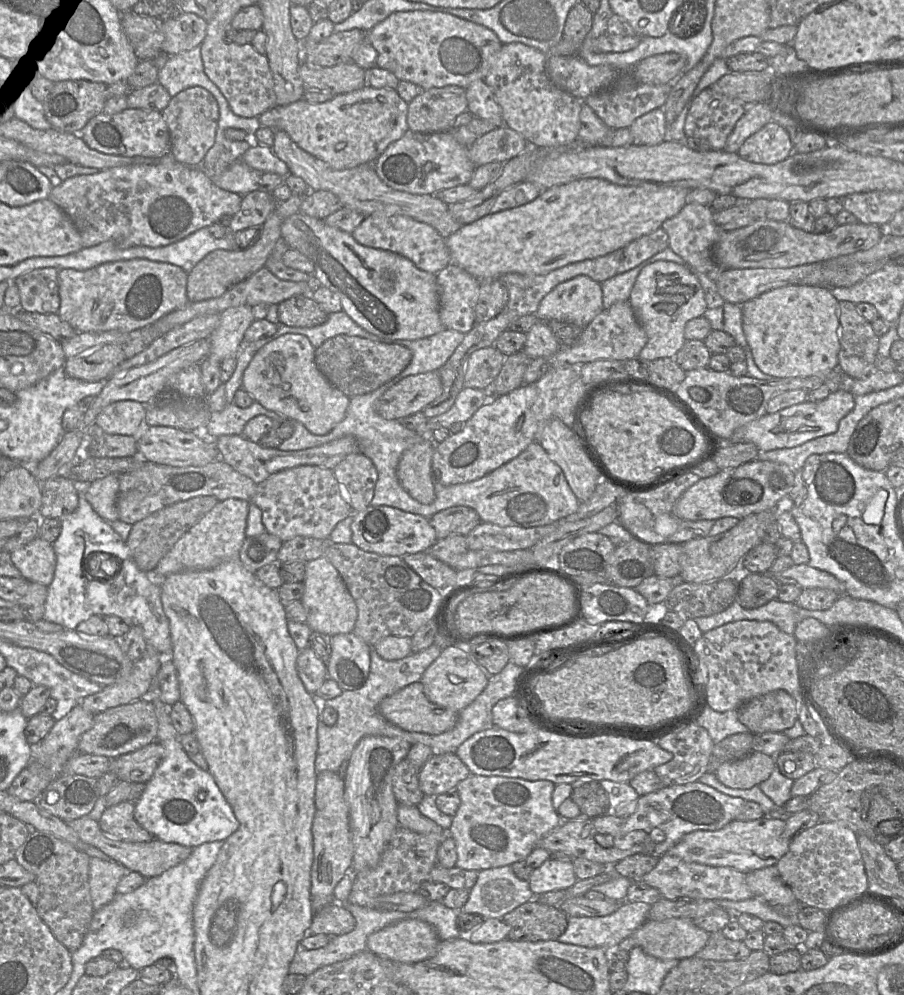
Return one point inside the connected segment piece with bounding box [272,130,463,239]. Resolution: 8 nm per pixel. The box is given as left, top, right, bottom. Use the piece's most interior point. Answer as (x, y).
(360, 188)

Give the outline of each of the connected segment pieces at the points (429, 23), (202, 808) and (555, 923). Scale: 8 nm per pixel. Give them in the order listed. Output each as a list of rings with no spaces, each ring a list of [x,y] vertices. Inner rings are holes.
[[[433,11],[395,12],[367,32],[369,43],[377,51],[376,67],[393,73],[400,81],[409,81],[423,90],[445,86],[468,87],[486,76],[492,57],[501,49],[502,43],[490,29],[461,19],[454,15]]]
[[[144,695],[154,705],[158,720],[156,741],[163,748],[163,758],[156,768],[151,779],[146,783],[146,788],[140,799],[135,803],[134,818],[145,830],[151,833],[155,839],[164,842],[173,842],[184,846],[195,847],[202,843],[212,841],[225,841],[239,827],[231,805],[228,803],[214,777],[208,770],[197,766],[183,749],[179,734],[172,724],[170,717],[171,705],[164,704],[158,697]]]
[[[536,897],[504,915],[502,921],[508,927],[508,939],[527,942],[557,940],[564,933],[568,922],[563,911],[538,902]]]

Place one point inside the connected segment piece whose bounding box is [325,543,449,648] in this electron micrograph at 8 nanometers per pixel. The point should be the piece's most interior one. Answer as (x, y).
(392, 599)

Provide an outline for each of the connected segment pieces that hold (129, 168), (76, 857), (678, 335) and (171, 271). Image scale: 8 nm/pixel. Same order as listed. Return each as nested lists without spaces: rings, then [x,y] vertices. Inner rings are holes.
[[[157,162],[118,166],[90,175],[70,177],[53,186],[48,200],[55,203],[73,222],[84,248],[111,241],[126,249],[134,246],[160,247],[177,242],[217,222],[222,216],[235,215],[240,210],[242,198],[239,194],[218,188],[196,166],[168,167]]]
[[[30,830],[14,859],[34,875],[40,893],[35,907],[42,921],[70,952],[77,950],[89,930],[95,911],[89,887],[90,856],[51,833]]]
[[[655,261],[646,265],[635,280],[629,302],[647,334],[647,343],[639,357],[648,361],[674,358],[686,341],[686,323],[703,316],[707,310],[704,291],[696,274],[689,267],[671,261]]]
[[[148,259],[104,263],[85,271],[62,269],[58,272],[60,307],[55,314],[69,323],[78,333],[113,330],[131,333],[157,322],[173,311],[186,307],[189,304],[186,292],[187,278],[188,273],[176,265]]]

